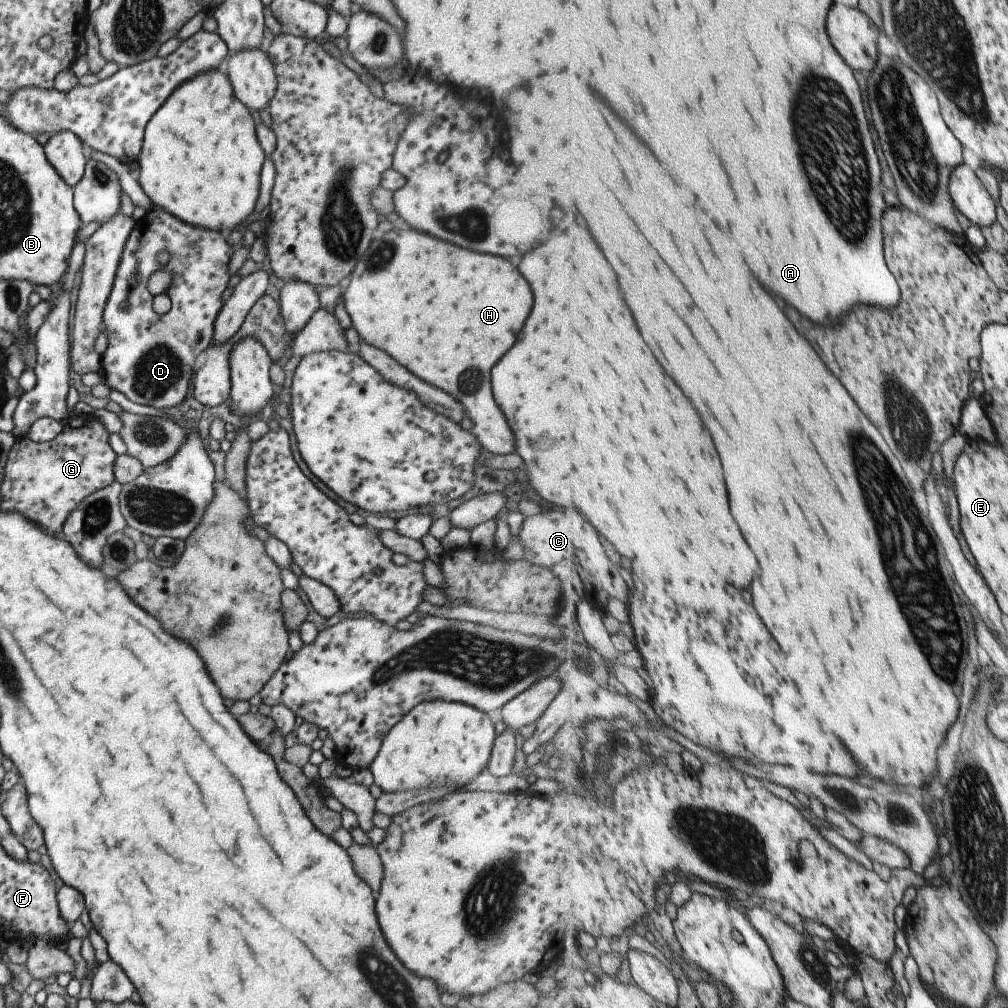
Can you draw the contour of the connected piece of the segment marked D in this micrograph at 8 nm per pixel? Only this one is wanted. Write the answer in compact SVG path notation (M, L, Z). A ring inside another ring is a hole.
M151 206L134 222L102 310L104 334L108 342L105 351L100 355L100 368L109 386L121 392L131 402L153 408L171 408L183 400L187 394L189 378L194 372L191 369L193 361L210 344L214 320L223 304L221 294L228 288L230 275L227 271L227 262L233 250L234 247L225 241L223 232L181 222L161 207ZM159 269L168 270L172 274L171 286L166 292L170 308L161 315L151 309L154 296L146 289L148 278Z

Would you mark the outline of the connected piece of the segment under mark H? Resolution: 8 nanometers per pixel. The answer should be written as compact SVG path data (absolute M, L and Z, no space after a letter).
M391 229L380 238L371 239L348 278L349 284L341 296L358 338L387 352L417 378L456 398L463 405L464 416L473 422L469 432L485 450L499 456L513 453L513 431L489 390L491 366L517 340L517 332L531 308L531 290L513 264L507 258L465 250L429 234Z

